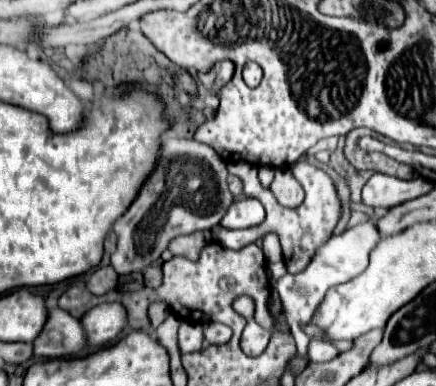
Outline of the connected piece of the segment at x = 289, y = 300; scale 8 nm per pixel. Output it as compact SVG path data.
M365 221L365 223L359 223L351 229L347 229L345 233L341 235L333 235L313 257L313 261L309 263L309 267L297 275L283 275L283 279L275 281L275 289L283 301L283 313L287 317L287 323L291 327L291 335L297 343L297 351L307 357L305 349L309 345L309 337L301 331L301 325L307 323L313 313L317 311L317 307L321 305L325 293L333 287L333 285L339 285L339 283L345 283L353 277L357 277L369 263L369 253L371 249L381 241L379 237L379 229L375 229L375 223L373 221Z

